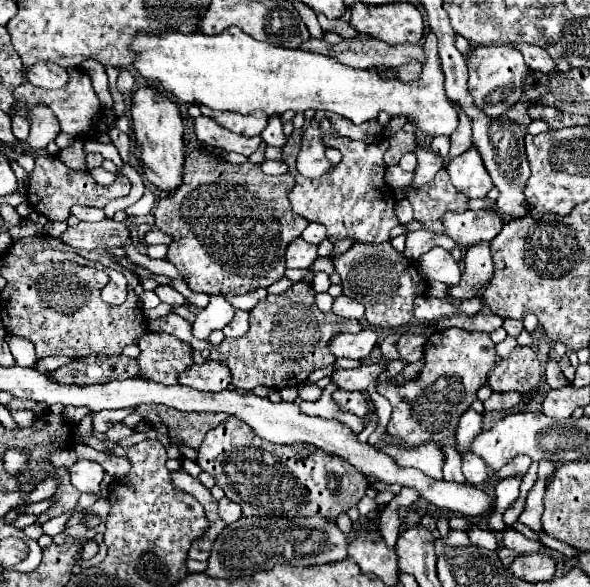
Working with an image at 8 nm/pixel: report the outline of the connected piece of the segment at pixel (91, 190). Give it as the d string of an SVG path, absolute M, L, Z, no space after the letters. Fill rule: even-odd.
M44 154L36 156L36 166L38 166L38 174L34 168L34 184L32 184L32 172L28 174L30 182L28 182L26 196L28 196L28 202L32 204L32 208L38 210L40 214L44 214L52 222L54 220L66 222L68 210L74 204L104 208L110 200L126 196L130 192L130 180L126 176L118 176L118 180L110 186L100 186L100 184L96 184L96 180L88 172L76 172L76 170L66 168L58 156L44 156ZM48 160L50 160L50 164L48 164Z

